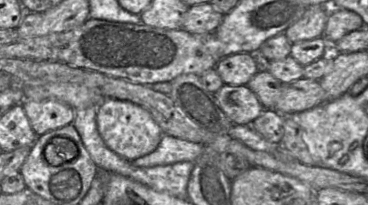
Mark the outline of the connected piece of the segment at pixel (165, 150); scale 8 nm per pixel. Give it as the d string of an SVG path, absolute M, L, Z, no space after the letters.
M164 134L153 152L131 162L138 167L154 167L182 161L194 162L202 151L203 145L200 143Z

